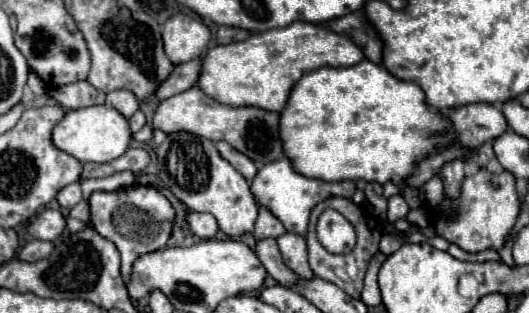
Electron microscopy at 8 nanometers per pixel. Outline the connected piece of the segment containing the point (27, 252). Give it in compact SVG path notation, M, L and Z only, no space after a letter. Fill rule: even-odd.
M30 241L30 243L26 243L24 247L20 247L18 249L18 253L16 253L16 257L20 259L20 261L40 261L40 259L44 259L44 257L48 257L50 255L50 251L52 251L52 243L50 241Z

